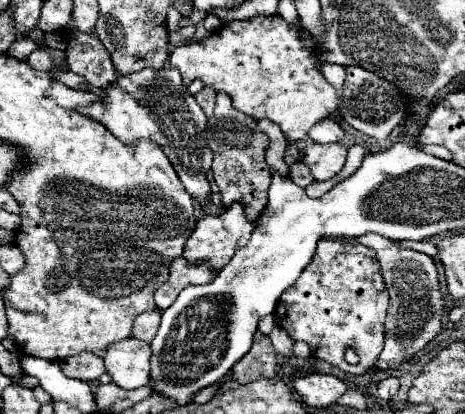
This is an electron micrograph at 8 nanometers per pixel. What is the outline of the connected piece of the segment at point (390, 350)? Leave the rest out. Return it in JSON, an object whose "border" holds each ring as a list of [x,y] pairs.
{"border":[[[375,234],[359,236],[357,242],[367,248],[381,250],[377,254],[377,260],[381,264],[381,274],[383,274],[387,292],[391,296],[389,310],[387,310],[387,322],[385,322],[385,348],[379,354],[375,368],[399,368],[401,360],[407,360],[413,354],[417,354],[441,330],[443,296],[439,292],[437,268],[431,256],[417,252],[417,250],[397,248],[393,242],[389,242],[391,248],[387,250],[387,240],[385,238],[375,240],[373,236]]]}

